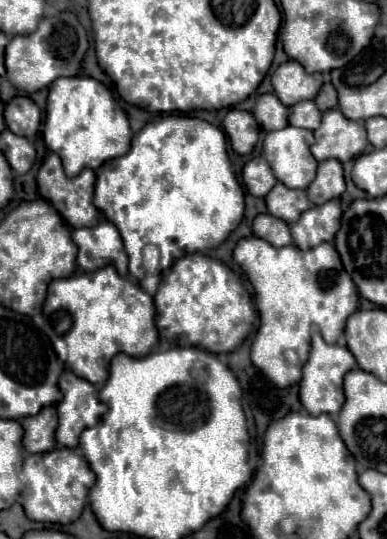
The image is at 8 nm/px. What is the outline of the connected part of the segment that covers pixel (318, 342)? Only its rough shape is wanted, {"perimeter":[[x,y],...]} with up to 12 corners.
{"perimeter":[[312,336],[300,402],[312,414],[338,414],[342,378],[356,368],[346,346]]}

